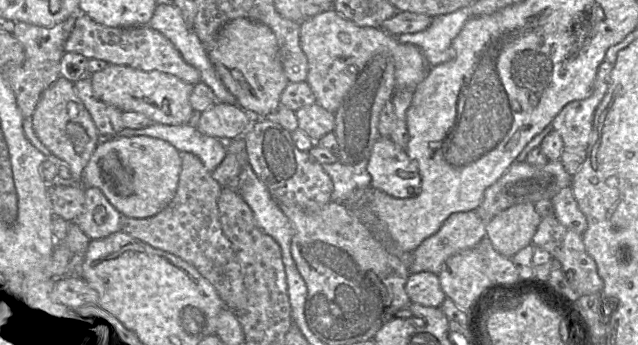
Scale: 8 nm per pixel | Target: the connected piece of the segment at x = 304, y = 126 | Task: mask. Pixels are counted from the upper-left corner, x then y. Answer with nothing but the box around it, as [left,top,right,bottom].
[295,103,335,141]

